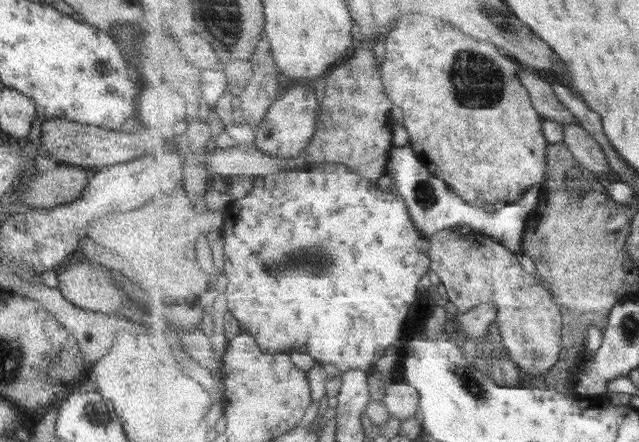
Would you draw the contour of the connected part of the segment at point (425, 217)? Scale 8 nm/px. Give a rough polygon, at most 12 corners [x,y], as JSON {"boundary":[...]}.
{"boundary":[[410,144],[391,148],[396,180],[416,229],[430,238],[467,226],[522,253],[536,184],[488,213],[468,204]]}

